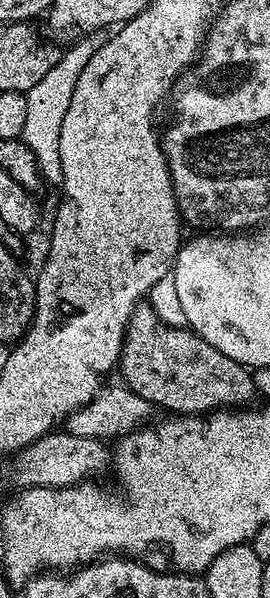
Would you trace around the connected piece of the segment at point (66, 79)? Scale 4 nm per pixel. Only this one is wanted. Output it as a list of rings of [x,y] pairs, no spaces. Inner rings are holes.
[[[99,29],[73,40],[69,44],[73,45],[61,52],[58,63],[54,63],[54,67],[44,76],[42,83],[34,83],[34,87],[27,91],[23,140],[27,141],[30,151],[34,151],[41,174],[48,175],[51,169],[53,172],[54,167],[59,166],[58,135],[64,118],[64,106],[70,103],[70,95],[74,95],[76,76],[80,74],[82,67],[86,67],[86,63],[90,63],[90,55],[94,55],[94,51],[98,51],[98,47],[102,47],[102,43],[106,43],[109,36],[108,29]]]

